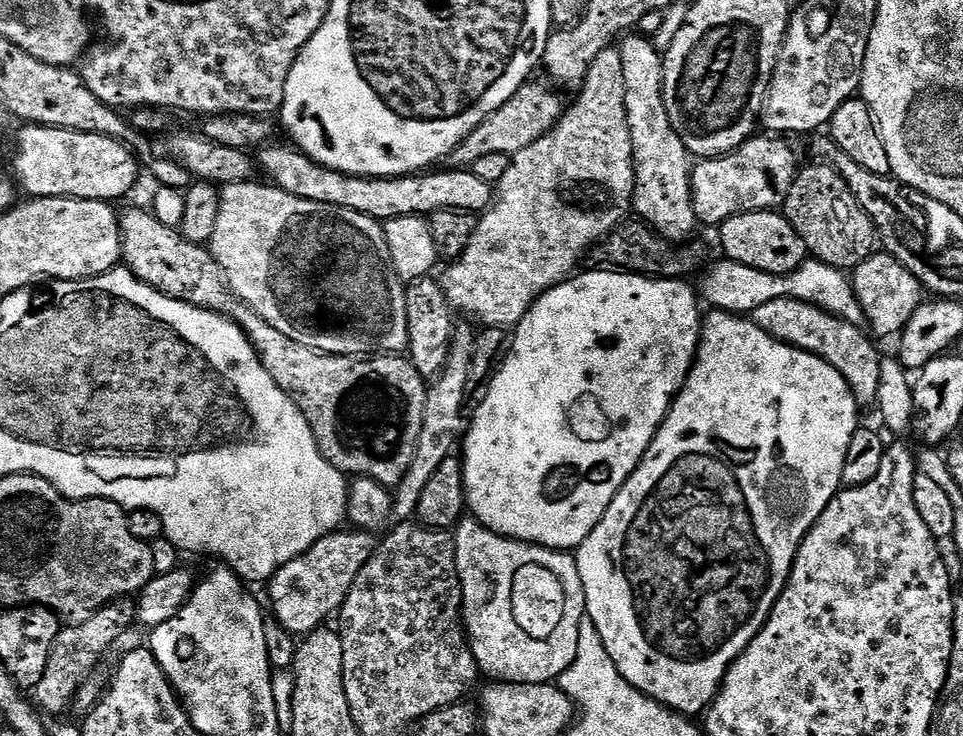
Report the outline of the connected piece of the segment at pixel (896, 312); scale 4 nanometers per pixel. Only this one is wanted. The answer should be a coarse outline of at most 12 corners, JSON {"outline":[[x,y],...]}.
{"outline":[[887,254],[850,279],[880,336],[903,332],[926,290]]}

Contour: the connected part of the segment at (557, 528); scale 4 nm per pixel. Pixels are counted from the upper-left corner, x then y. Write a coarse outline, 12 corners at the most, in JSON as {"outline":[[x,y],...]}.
{"outline":[[683,279],[542,293],[462,440],[466,508],[575,550],[702,327]]}

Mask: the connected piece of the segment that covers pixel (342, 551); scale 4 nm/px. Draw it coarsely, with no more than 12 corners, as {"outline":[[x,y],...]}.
{"outline":[[368,530],[329,532],[267,585],[297,638],[344,607],[376,551]]}

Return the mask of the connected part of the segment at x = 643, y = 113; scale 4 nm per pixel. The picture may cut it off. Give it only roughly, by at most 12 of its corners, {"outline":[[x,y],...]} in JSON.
{"outline":[[623,37],[632,212],[667,240],[698,228],[694,160],[666,114],[661,49]]}

